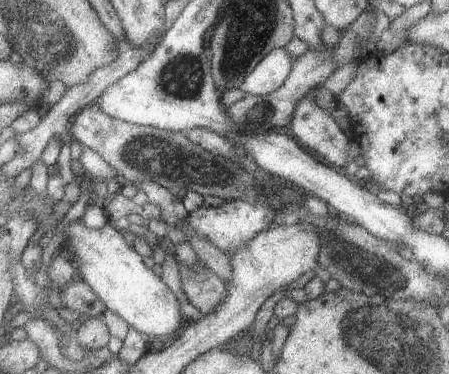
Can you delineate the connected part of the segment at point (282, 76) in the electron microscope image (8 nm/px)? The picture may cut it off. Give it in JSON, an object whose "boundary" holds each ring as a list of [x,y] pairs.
{"boundary":[[[285,47],[274,48],[249,73],[240,90],[246,94],[261,96],[275,92],[287,80],[295,61]]]}

